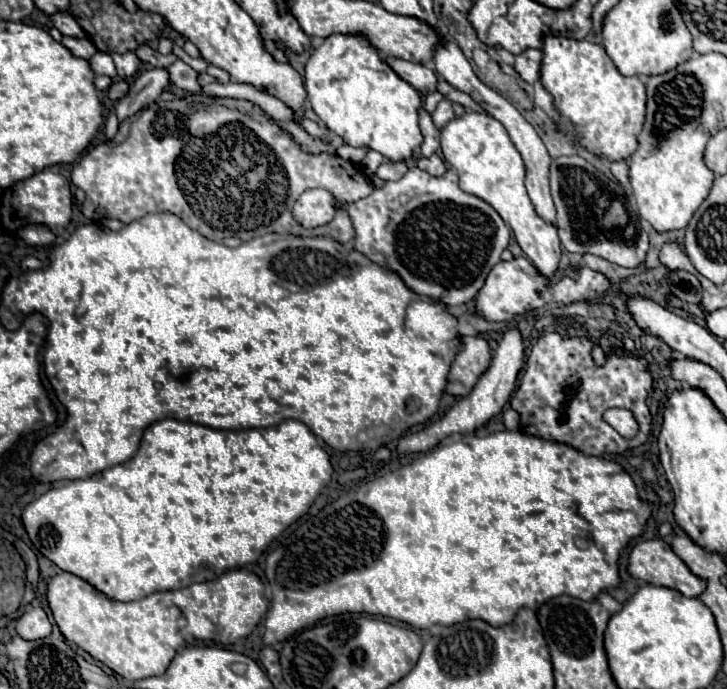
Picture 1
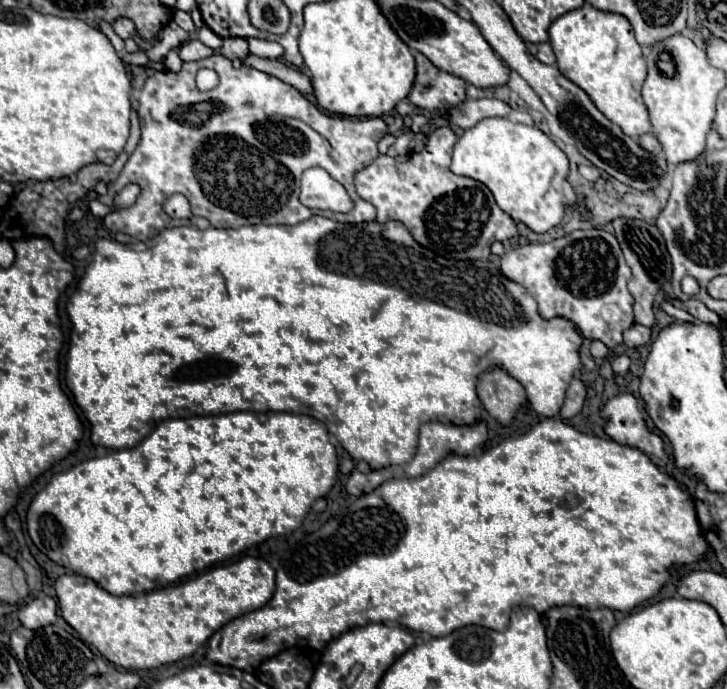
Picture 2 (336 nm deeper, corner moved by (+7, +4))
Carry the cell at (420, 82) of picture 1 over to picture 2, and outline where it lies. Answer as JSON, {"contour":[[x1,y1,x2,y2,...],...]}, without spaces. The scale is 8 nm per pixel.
{"contour":[[413,52,417,60,417,76,407,100,421,110,447,110,465,102,465,80,435,68,421,52]]}

